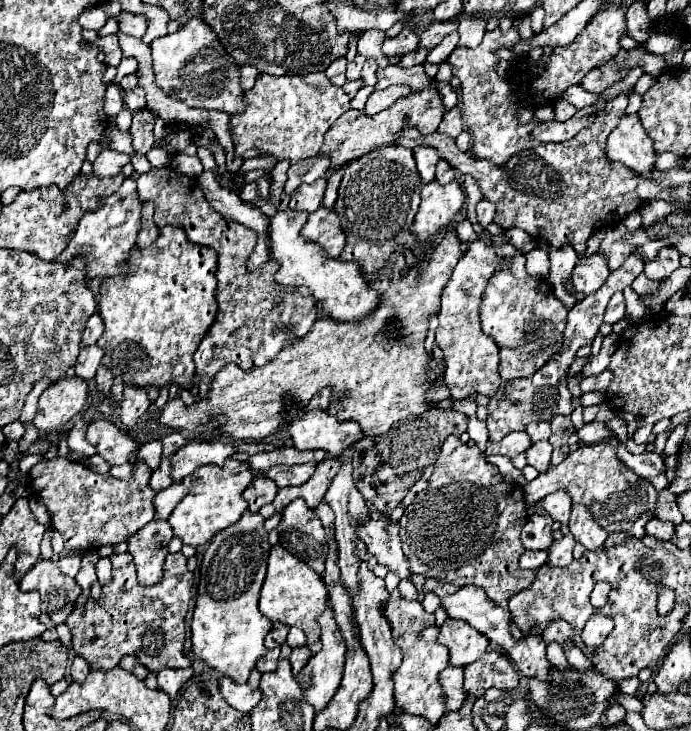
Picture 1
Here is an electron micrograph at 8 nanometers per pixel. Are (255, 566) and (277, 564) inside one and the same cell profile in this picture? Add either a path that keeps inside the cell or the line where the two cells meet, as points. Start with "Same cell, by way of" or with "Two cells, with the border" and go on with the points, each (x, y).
Two cells, with the border (272, 546), (268, 558), (266, 577), (262, 589), (260, 590), (259, 609), (260, 612), (264, 614), (266, 618), (269, 618), (271, 621), (273, 621)

